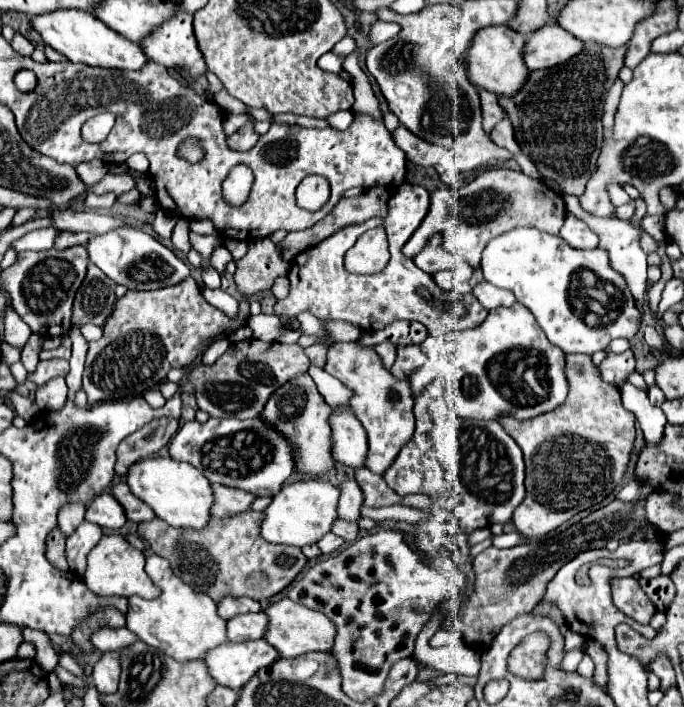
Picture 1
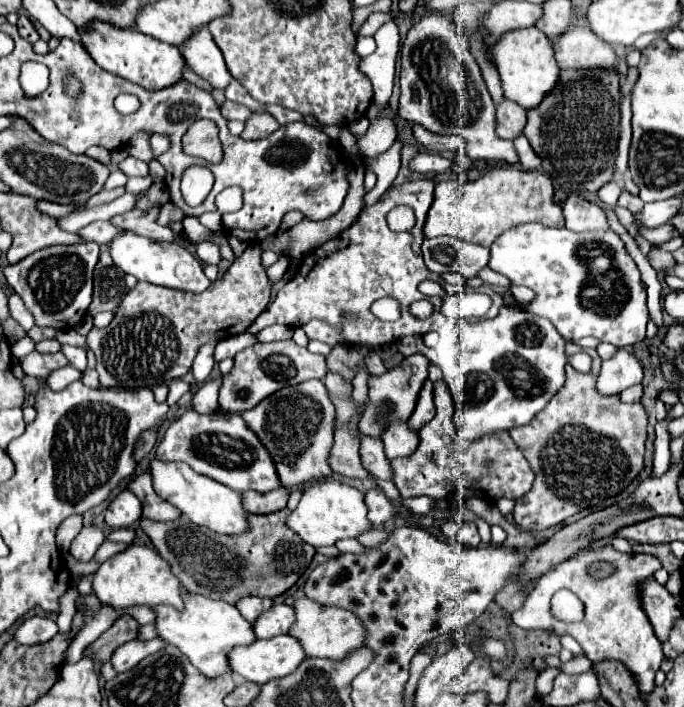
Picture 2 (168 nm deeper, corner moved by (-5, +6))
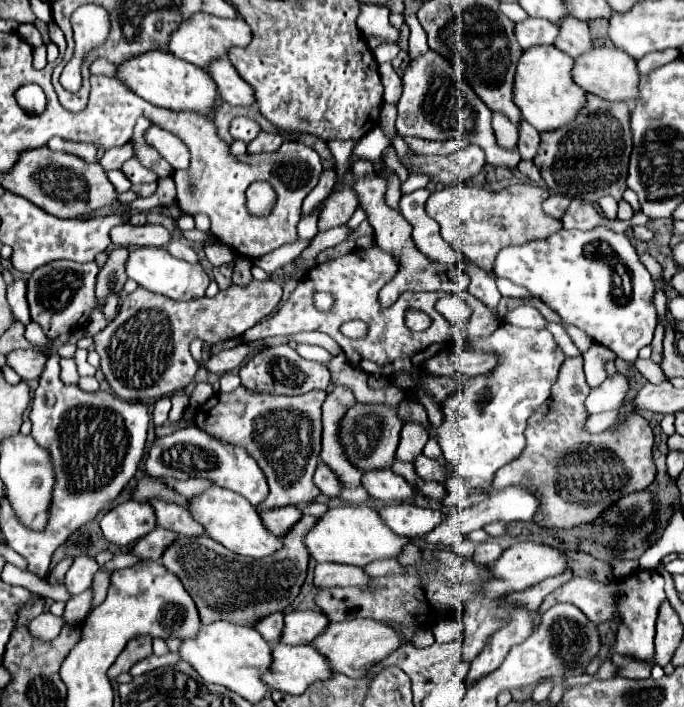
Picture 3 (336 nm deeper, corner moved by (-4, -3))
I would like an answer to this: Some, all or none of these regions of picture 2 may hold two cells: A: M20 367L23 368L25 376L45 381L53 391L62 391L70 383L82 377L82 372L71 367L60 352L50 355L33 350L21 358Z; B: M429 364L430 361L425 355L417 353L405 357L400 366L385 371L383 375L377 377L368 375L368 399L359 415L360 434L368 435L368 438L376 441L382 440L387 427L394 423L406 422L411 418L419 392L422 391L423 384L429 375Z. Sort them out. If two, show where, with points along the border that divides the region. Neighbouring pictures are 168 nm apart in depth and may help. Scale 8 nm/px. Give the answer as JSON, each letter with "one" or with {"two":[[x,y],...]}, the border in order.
{"A":{"two":[[69,365],[66,364],[56,368],[45,380]]},"B":"one"}

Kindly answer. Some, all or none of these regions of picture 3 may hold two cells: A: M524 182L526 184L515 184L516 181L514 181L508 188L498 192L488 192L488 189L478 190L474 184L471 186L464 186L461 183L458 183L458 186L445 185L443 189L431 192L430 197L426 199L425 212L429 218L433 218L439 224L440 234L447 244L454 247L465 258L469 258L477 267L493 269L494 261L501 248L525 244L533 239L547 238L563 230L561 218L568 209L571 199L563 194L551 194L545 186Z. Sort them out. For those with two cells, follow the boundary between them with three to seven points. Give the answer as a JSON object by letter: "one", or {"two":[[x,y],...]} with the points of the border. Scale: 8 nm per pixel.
{"A":{"two":[[551,195],[541,204],[541,208],[547,214],[560,219]]}}

